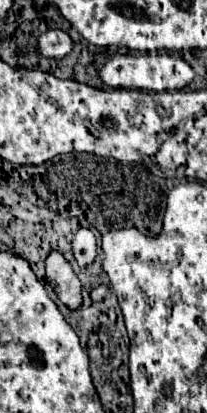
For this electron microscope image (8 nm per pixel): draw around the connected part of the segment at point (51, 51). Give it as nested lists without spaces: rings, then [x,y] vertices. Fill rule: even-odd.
[[[48,29],[44,35],[40,35],[38,39],[40,45],[40,53],[44,57],[52,57],[52,59],[62,59],[70,53],[72,49],[72,39],[66,31],[60,29]]]

